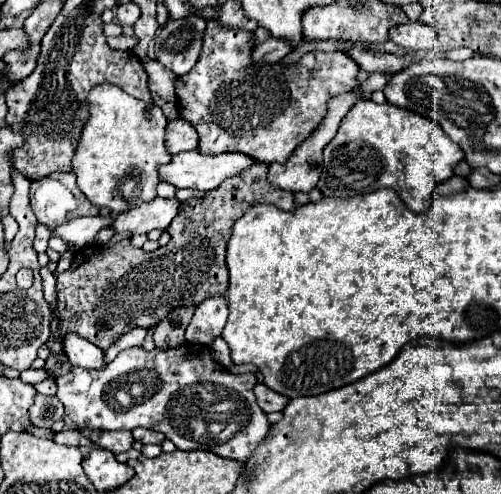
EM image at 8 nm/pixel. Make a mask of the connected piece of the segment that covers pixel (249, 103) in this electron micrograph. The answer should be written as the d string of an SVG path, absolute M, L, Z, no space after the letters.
M216 17L206 19L206 29L202 37L202 53L194 69L176 79L176 97L178 97L178 113L182 119L190 121L198 135L200 145L198 151L206 155L216 155L224 151L238 151L252 157L258 163L282 163L288 161L292 151L318 127L318 123L326 115L326 103L330 97L354 89L358 85L356 73L358 65L340 51L310 51L300 57L298 63L286 65L278 63L262 63L252 59L254 51L254 33L244 29L230 29L220 25Z

